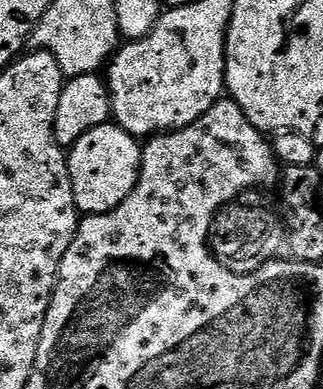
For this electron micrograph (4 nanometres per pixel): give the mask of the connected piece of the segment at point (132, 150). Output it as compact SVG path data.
M115 124L90 128L90 132L83 134L70 147L66 154L68 171L76 208L81 215L105 214L118 208L118 204L130 196L140 175L141 149L141 143L137 139Z

